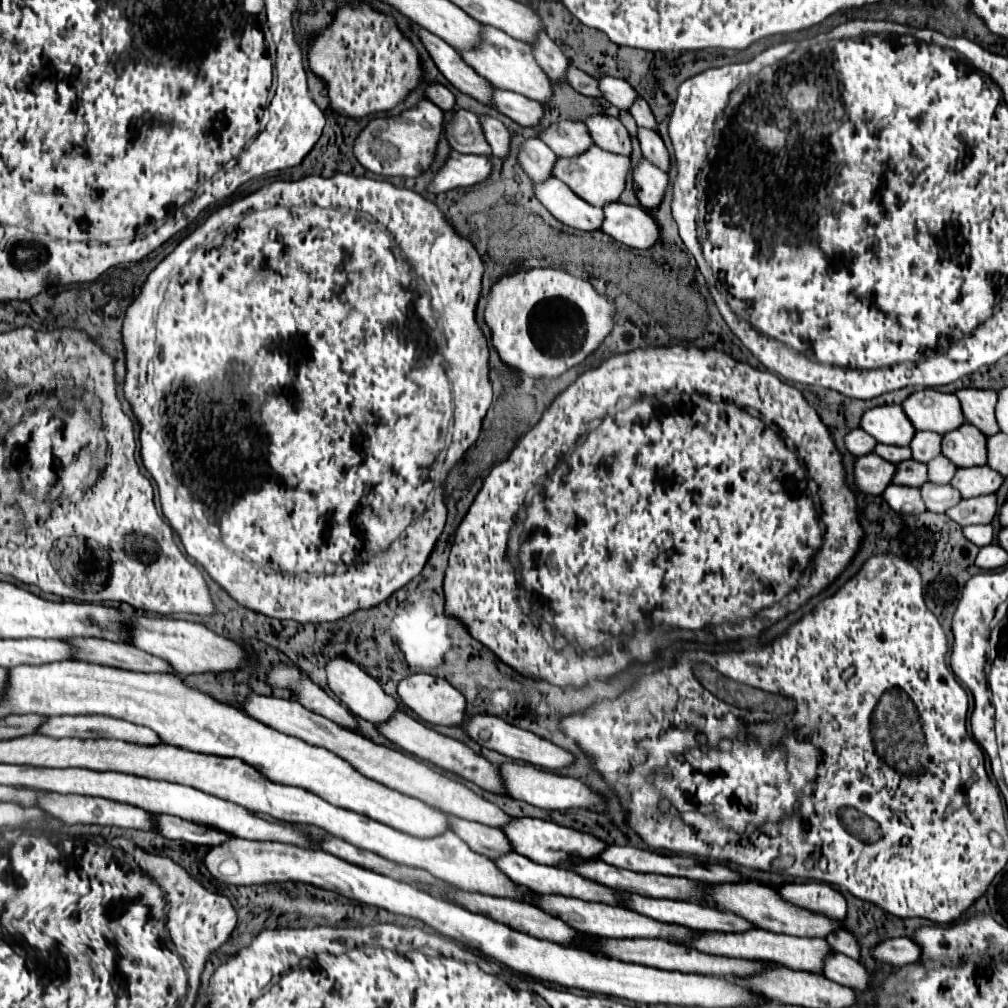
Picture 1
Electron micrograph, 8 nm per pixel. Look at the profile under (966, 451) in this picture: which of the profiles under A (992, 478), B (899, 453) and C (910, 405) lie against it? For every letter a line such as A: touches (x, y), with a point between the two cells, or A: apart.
A: touches (971, 466)
B: apart
C: touches (954, 429)

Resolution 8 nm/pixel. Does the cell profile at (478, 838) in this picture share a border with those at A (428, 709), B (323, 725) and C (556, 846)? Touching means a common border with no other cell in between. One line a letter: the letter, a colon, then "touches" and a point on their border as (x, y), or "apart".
A: apart
B: touches (472, 820)
C: touches (506, 838)

